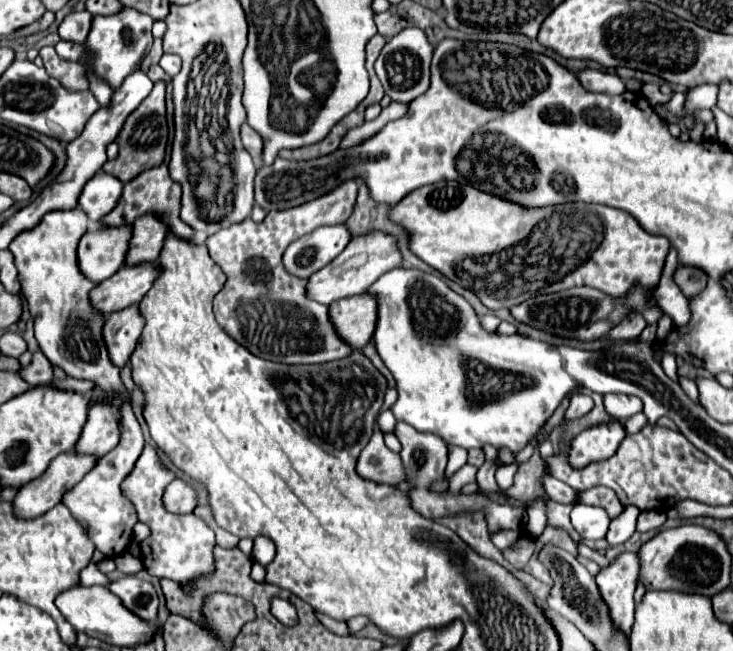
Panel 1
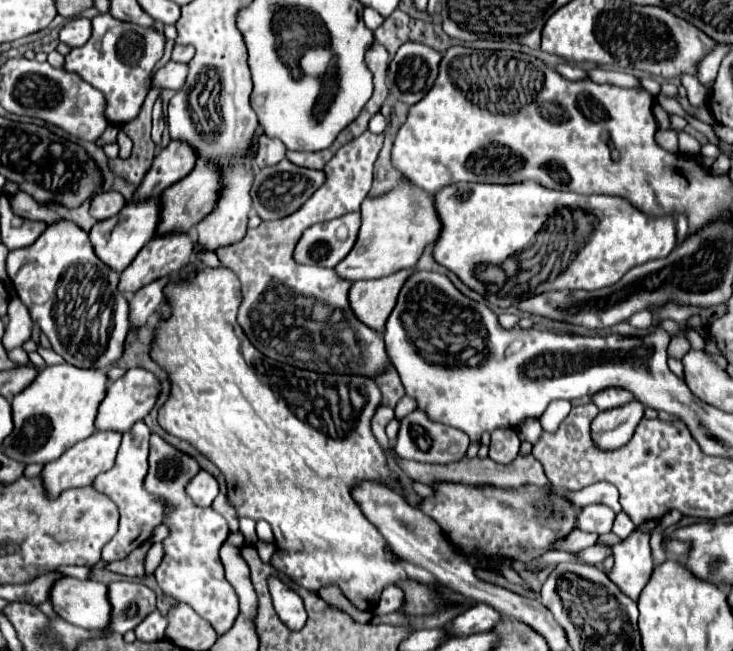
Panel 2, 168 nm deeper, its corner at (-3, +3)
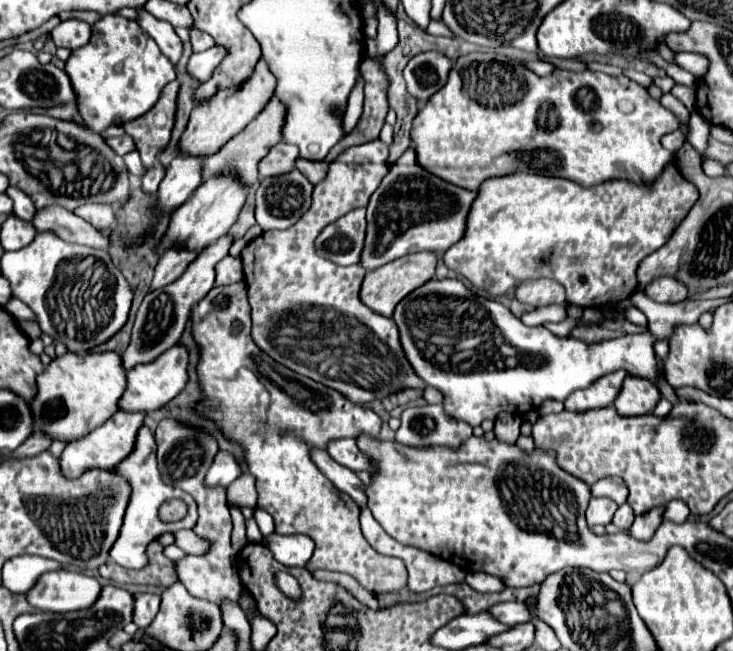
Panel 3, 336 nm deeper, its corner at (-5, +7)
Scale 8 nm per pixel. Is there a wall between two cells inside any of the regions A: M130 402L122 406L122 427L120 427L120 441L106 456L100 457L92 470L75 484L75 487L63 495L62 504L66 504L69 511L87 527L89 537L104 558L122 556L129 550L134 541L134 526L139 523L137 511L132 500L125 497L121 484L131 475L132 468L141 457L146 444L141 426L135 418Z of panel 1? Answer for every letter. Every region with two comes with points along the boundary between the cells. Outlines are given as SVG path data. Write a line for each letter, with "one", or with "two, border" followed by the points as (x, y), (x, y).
A: one

